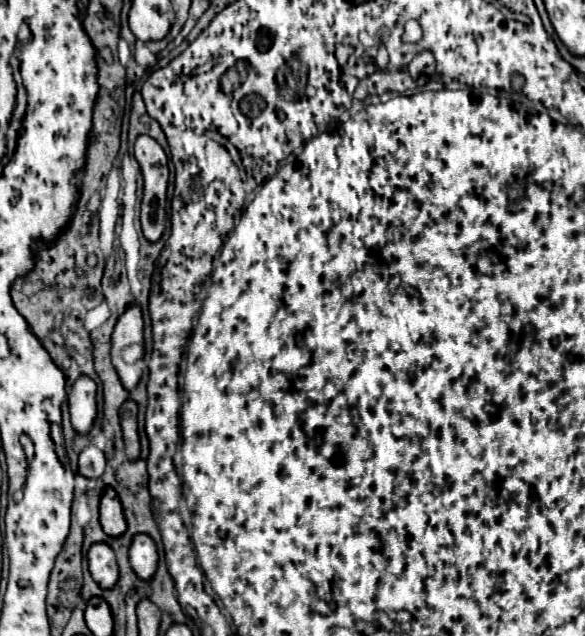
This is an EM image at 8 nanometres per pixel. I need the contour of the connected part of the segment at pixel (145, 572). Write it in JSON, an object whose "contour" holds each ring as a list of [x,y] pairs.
{"contour":[[[137,534],[129,548],[129,560],[135,574],[145,582],[149,582],[159,564],[159,552],[155,542],[147,534]]]}

